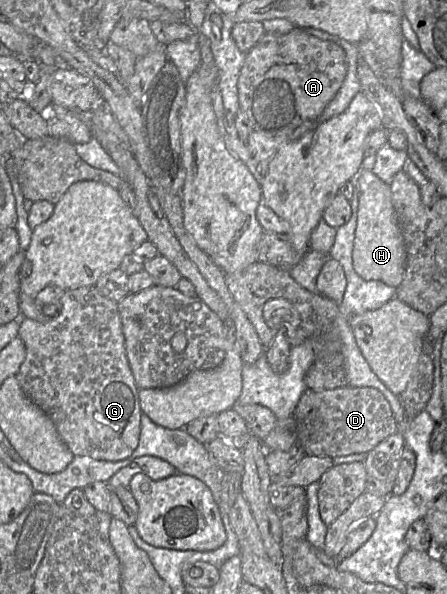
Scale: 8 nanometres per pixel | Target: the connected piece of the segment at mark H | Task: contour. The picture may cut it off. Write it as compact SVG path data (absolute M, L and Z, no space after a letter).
M360 169L356 188L358 209L352 251L354 270L366 281L377 280L388 286L398 287L405 275L407 253L392 204L390 185L382 181L372 170Z

